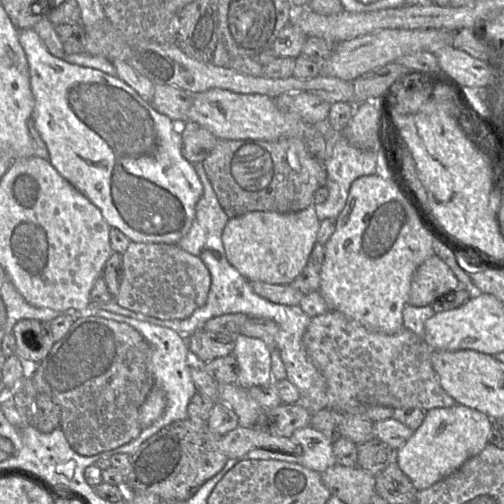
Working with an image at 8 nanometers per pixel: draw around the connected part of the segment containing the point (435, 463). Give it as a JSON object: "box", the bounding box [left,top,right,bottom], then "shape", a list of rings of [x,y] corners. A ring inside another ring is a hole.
{"box":[396,404,492,491],"shape":[[[455,404],[426,411],[422,424],[396,451],[396,461],[417,491],[424,490],[456,472],[468,459],[490,442],[492,419],[486,414]]]}

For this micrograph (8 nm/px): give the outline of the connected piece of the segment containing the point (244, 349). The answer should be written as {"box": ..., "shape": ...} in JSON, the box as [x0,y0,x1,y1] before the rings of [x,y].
{"box":[232,334,273,390],"shape":[[[237,334],[232,355],[239,365],[237,385],[248,390],[253,386],[269,385],[273,381],[271,371],[271,347],[262,339]]]}

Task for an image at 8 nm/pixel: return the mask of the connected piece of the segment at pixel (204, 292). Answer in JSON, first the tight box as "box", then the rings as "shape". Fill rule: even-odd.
{"box":[114,242,210,320],"shape":[[[130,242],[122,254],[122,277],[114,300],[121,307],[146,316],[182,320],[206,303],[210,284],[204,263],[176,244]]]}

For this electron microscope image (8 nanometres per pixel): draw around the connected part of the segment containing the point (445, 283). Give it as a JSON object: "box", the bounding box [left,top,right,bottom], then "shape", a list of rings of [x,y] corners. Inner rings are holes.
{"box":[408,254,460,305],"shape":[[[434,254],[417,268],[411,282],[408,305],[431,305],[459,286],[460,282],[449,266]]]}

